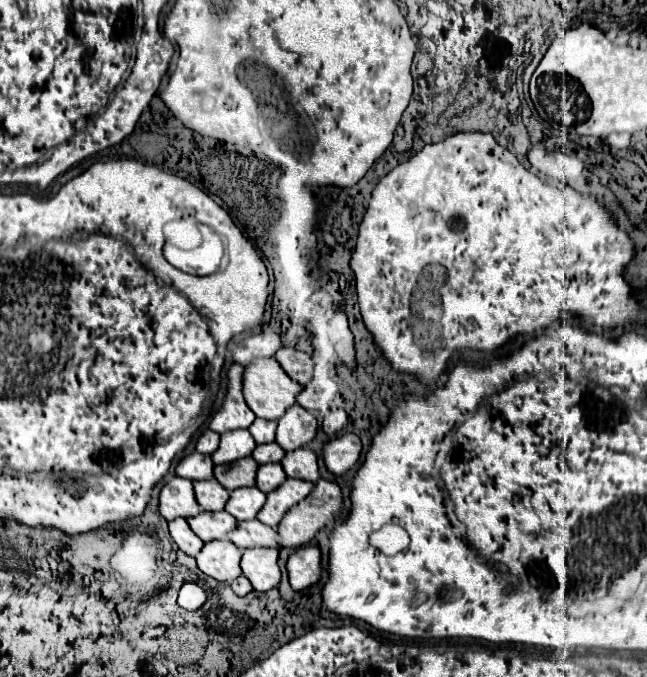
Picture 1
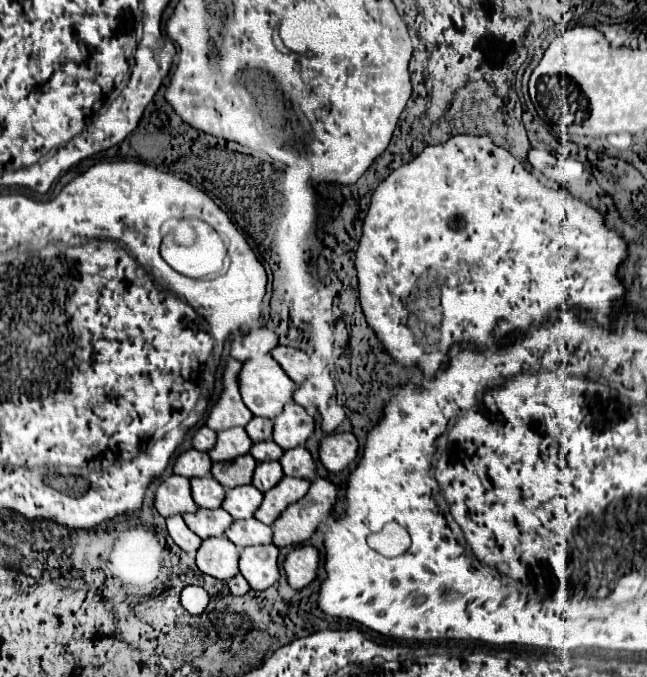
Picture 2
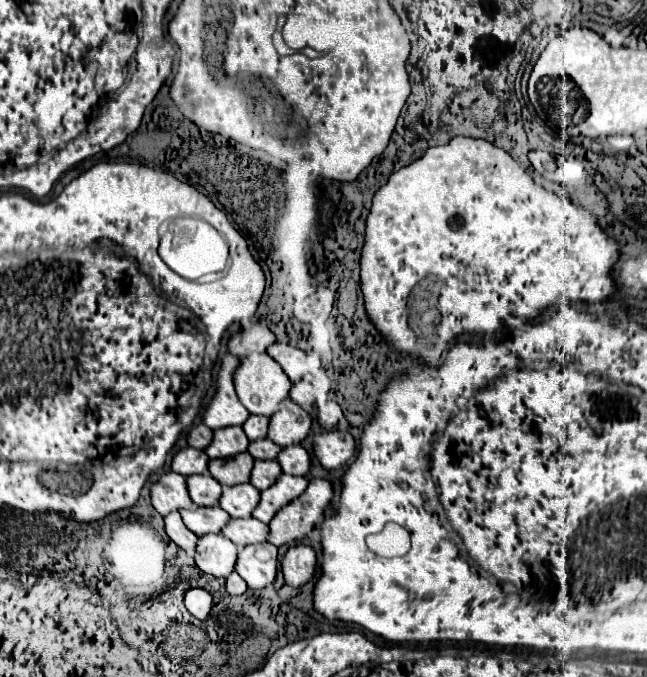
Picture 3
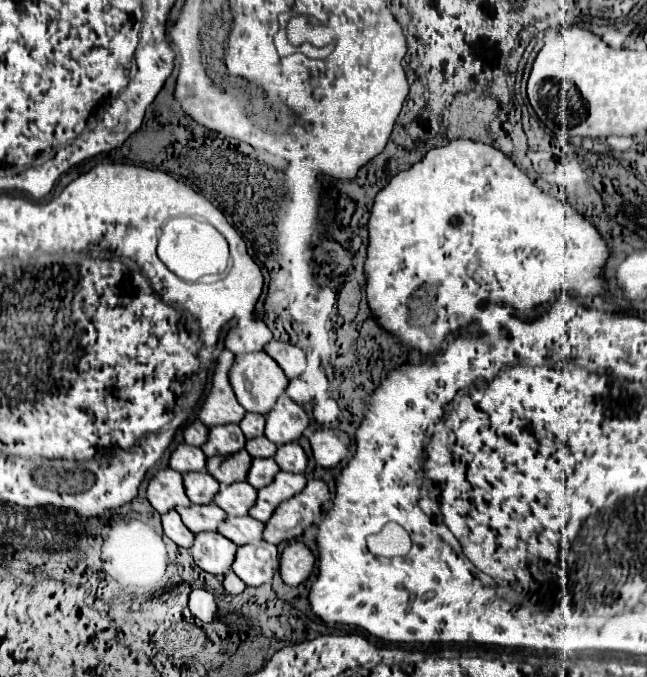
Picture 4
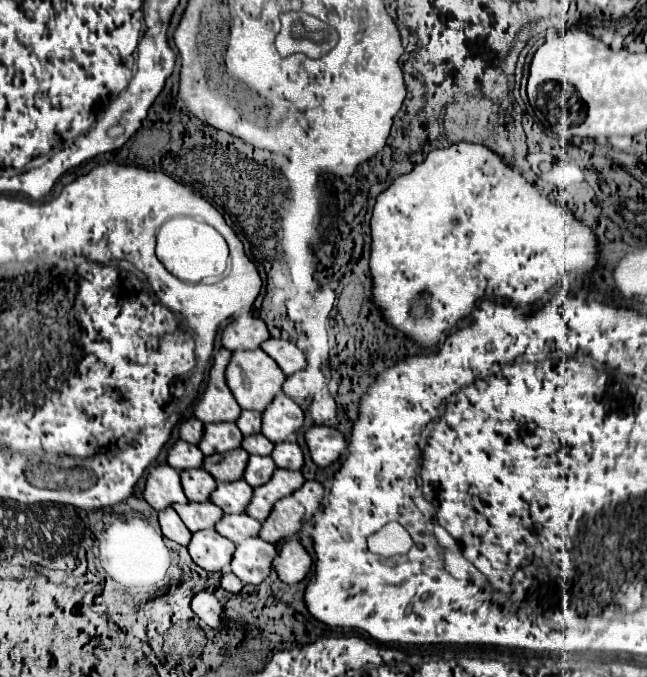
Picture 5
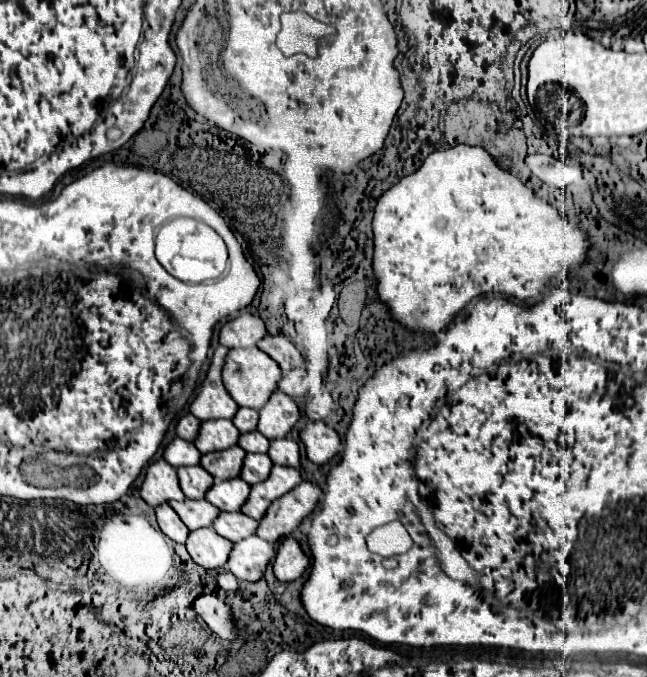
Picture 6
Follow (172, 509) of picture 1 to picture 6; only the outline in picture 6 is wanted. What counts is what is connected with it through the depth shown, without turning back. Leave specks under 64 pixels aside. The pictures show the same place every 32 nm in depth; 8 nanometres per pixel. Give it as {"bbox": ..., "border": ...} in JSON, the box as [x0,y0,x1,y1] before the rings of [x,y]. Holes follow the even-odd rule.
{"bbox":[140,460,184,506],"border":[[[154,460],[146,466],[146,476],[140,486],[140,496],[150,506],[158,506],[168,500],[184,500],[176,470],[166,460]]]}

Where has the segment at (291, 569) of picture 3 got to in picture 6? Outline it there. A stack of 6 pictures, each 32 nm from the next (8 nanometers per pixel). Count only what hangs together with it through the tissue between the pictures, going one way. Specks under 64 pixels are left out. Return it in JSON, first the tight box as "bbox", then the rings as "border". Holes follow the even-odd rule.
{"bbox":[272,536,310,582],"border":[[[288,536],[278,546],[278,552],[276,552],[276,558],[272,562],[272,568],[274,568],[274,576],[278,580],[288,582],[288,580],[300,578],[304,574],[304,570],[308,568],[308,564],[310,564],[310,560],[300,550],[298,542],[292,536]]]}

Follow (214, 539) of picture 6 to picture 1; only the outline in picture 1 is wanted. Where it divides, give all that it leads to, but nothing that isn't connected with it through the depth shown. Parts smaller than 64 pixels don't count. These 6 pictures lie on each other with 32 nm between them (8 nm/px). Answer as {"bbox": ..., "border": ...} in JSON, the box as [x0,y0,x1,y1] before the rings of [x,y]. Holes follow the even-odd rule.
{"bbox":[196,540,242,584],"border":[[[210,540],[198,552],[196,562],[204,574],[216,578],[218,582],[230,584],[242,574],[240,556],[242,556],[242,550],[234,546],[230,540]]]}

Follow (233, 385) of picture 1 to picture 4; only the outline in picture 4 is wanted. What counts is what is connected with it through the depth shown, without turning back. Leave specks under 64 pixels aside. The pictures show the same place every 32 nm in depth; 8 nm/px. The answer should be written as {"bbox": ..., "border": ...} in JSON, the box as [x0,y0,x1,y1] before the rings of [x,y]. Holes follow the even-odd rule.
{"bbox":[196,350,244,426],"border":[[[222,350],[216,360],[216,370],[212,376],[212,388],[204,400],[204,404],[198,408],[196,416],[206,426],[218,426],[218,424],[238,424],[244,418],[244,408],[238,404],[230,382],[228,382],[228,370],[232,366],[232,352]]]}

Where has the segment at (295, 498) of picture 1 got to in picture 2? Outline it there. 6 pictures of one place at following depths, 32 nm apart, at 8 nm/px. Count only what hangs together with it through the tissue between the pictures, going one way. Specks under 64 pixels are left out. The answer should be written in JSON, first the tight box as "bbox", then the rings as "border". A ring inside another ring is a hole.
{"bbox":[254,476,310,526],"border":[[[284,476],[284,480],[280,480],[280,484],[276,484],[276,488],[270,488],[268,492],[264,492],[264,504],[260,504],[254,518],[258,518],[260,522],[270,526],[276,520],[276,516],[284,508],[288,508],[290,504],[300,500],[308,492],[308,488],[310,488],[308,480]]]}

